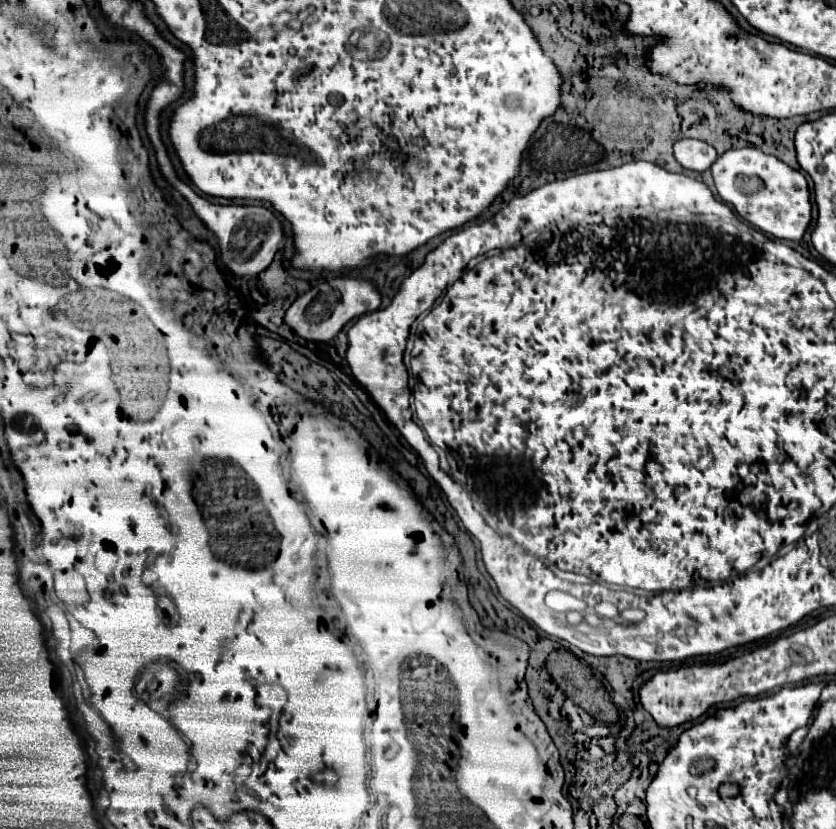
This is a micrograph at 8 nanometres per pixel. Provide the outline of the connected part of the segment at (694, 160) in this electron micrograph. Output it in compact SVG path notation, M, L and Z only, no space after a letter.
M681 139L675 143L673 151L679 165L691 171L699 171L699 173L707 171L717 159L717 151L709 143L699 141L699 139Z

